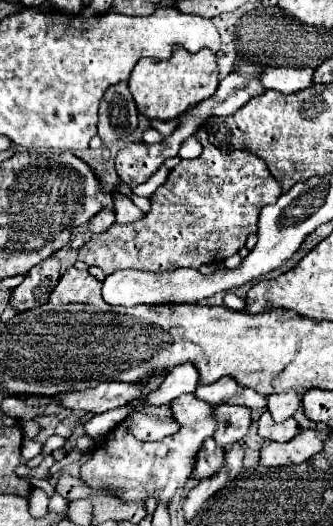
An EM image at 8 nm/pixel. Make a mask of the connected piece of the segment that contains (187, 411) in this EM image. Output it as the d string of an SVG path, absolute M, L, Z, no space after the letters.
M195 394L175 398L171 408L181 426L175 436L163 438L161 442L141 442L135 440L123 426L117 426L115 434L107 436L107 448L95 448L91 452L89 460L81 468L81 480L93 488L119 490L123 502L145 502L147 496L169 502L177 488L185 486L185 482L191 478L191 470L195 468L195 458L203 440L215 432L211 406L207 406L207 402L199 400Z

